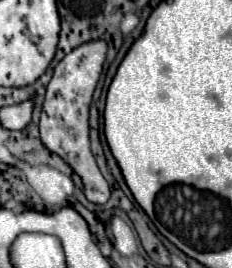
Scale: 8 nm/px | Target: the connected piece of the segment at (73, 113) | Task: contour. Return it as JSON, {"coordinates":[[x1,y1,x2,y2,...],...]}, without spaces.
{"coordinates":[[97,40,97,42,81,44,61,60,61,64,53,72,51,82,47,84,47,94,45,94,41,122,39,122,43,146,49,152,61,156,73,168,73,172,83,182,85,198,93,204,105,204,111,194,109,184,99,172,89,148,89,104,103,70,105,54,107,54,107,44,103,40]]}

